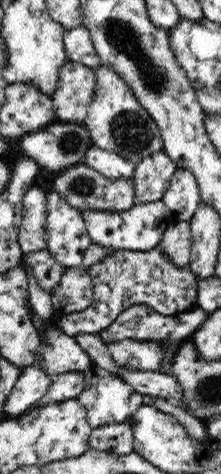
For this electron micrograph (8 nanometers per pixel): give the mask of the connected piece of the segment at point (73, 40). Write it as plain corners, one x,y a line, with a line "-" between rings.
85,25
67,29
63,38
66,58
69,62
81,63
92,69
102,64
93,46
89,29

